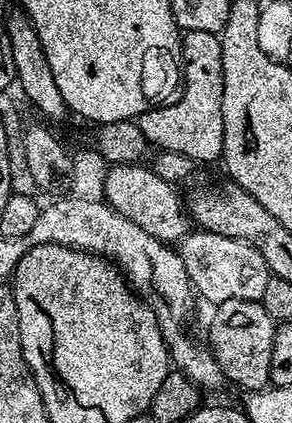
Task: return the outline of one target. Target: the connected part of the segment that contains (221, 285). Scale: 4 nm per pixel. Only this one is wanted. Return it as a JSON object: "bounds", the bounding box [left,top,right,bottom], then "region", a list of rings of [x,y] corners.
{"bounds":[177,229,271,305],"region":[[[197,229],[178,242],[177,252],[196,294],[211,305],[235,299],[260,302],[271,278],[270,269],[259,251],[237,238]]]}

